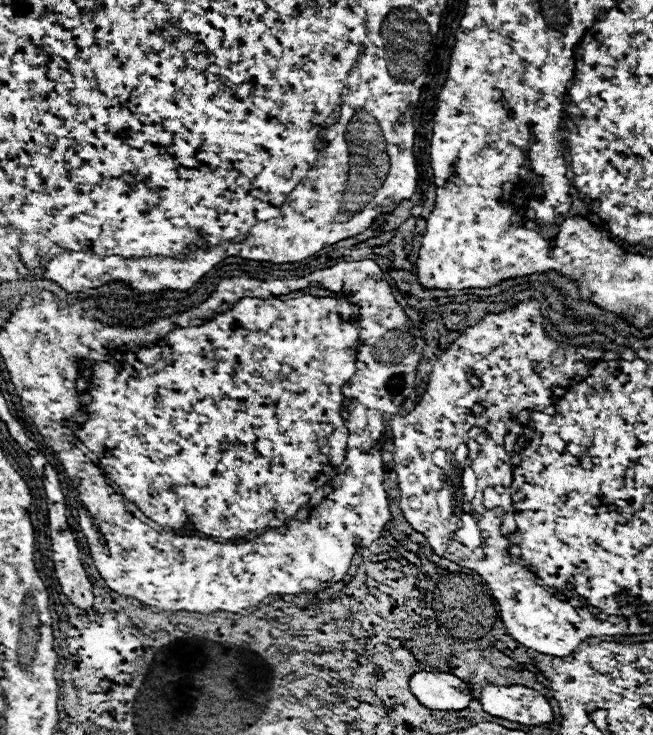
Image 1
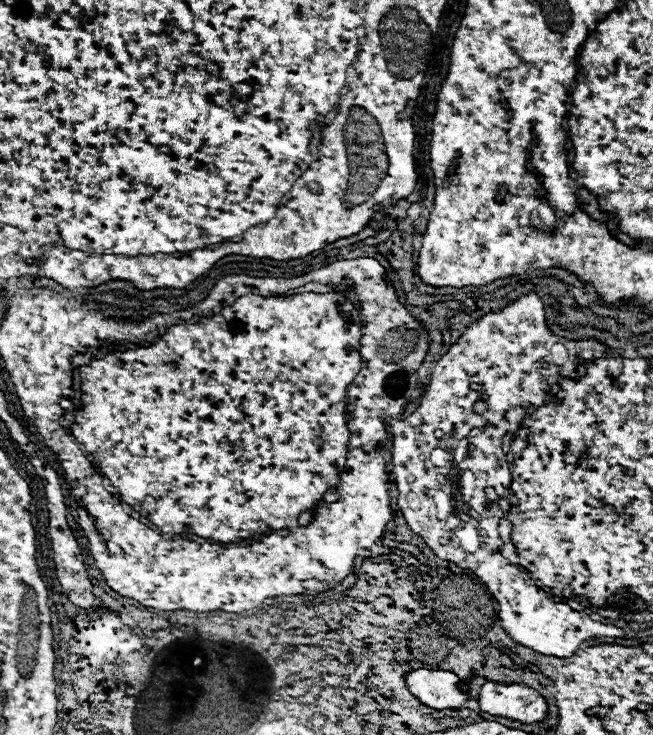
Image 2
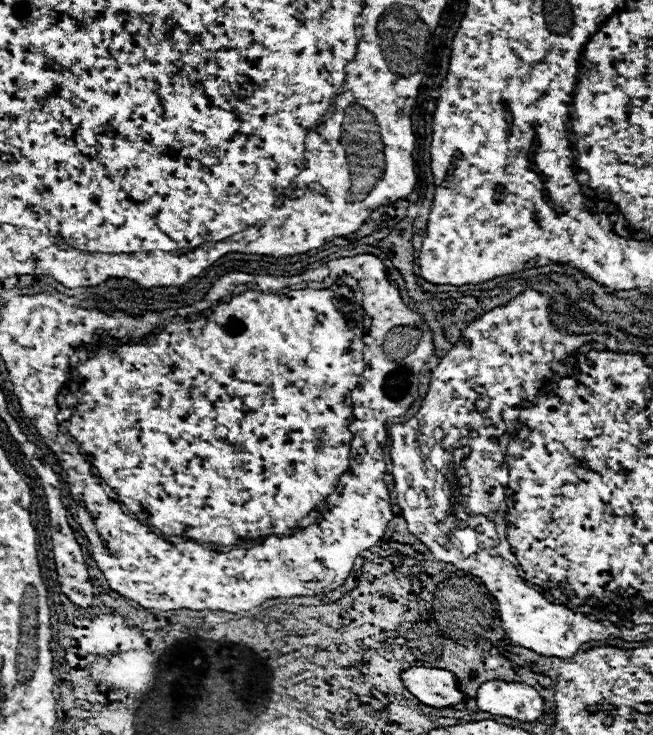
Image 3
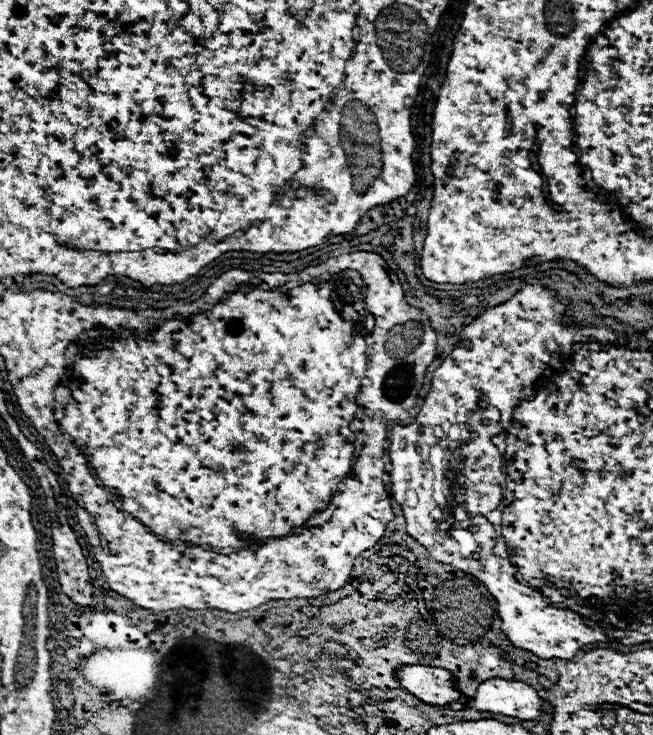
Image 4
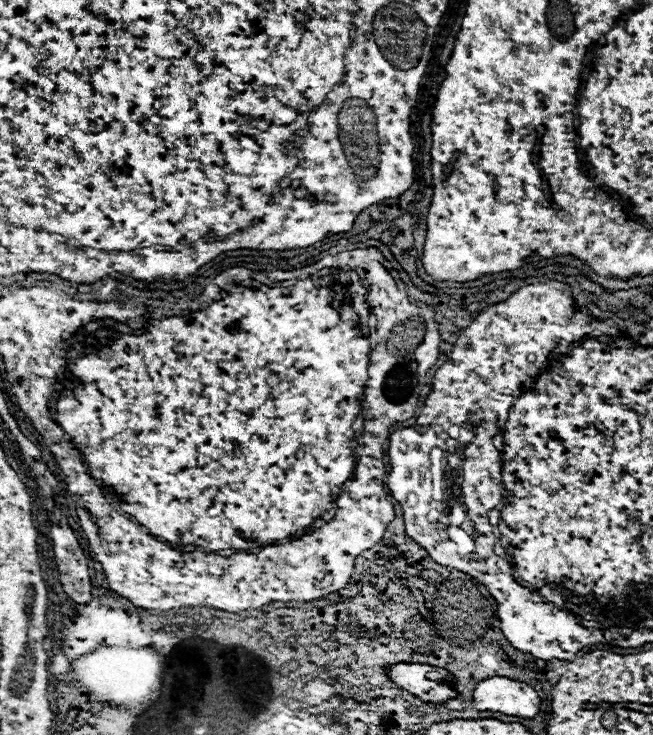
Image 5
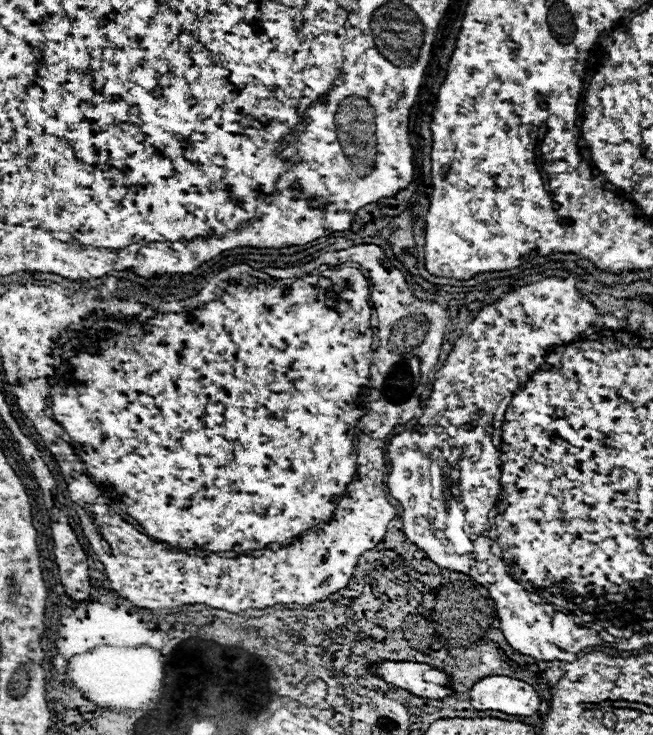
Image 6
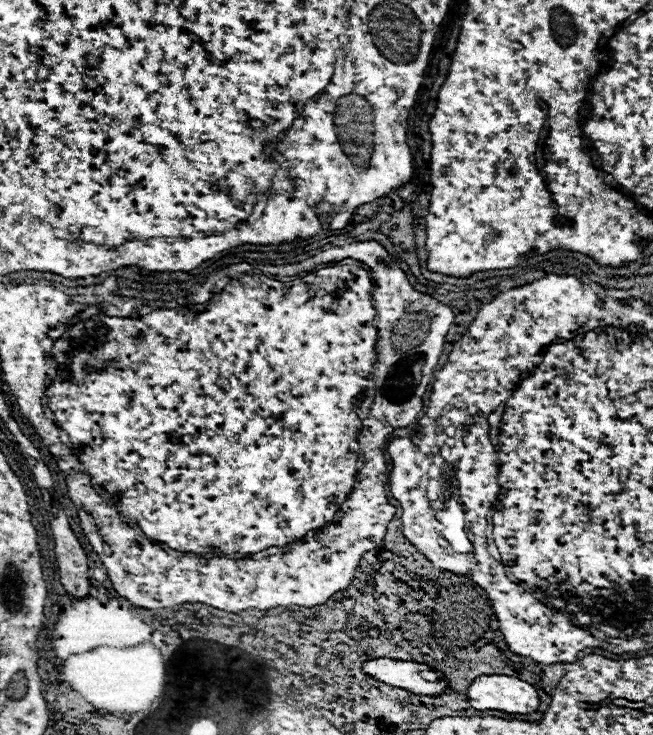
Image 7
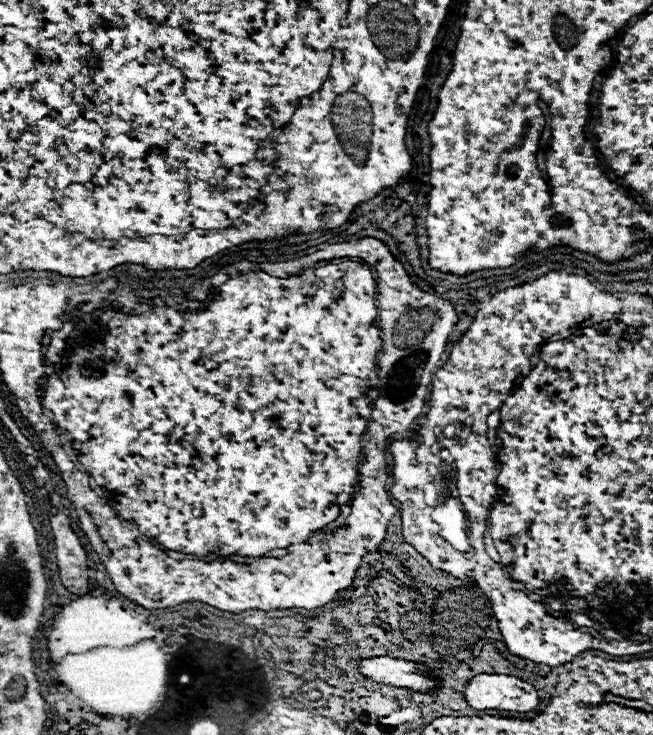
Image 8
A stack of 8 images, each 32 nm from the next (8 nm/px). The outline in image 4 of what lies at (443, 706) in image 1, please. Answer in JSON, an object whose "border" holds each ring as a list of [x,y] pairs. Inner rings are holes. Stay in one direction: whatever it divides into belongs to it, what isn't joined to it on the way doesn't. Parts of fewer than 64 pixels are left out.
{"border":[[[402,666],[398,670],[402,688],[414,694],[418,700],[430,706],[448,706],[460,700],[452,672],[430,666]]]}

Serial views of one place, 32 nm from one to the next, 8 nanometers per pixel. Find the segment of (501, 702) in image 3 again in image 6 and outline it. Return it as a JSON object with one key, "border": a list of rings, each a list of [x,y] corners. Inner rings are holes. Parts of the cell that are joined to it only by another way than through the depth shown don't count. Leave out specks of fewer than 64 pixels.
{"border":[[[488,676],[470,690],[470,702],[476,710],[498,710],[512,716],[534,716],[540,708],[536,690],[516,678]]]}

